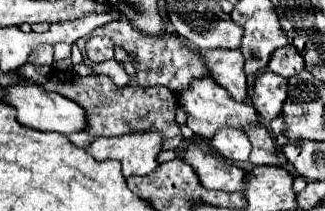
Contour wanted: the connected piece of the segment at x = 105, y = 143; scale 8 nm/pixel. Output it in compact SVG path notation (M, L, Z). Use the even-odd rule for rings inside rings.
M156 131L150 135L122 135L122 137L98 137L86 151L96 159L116 159L122 163L122 175L148 175L158 167L156 155L162 149L162 139Z

